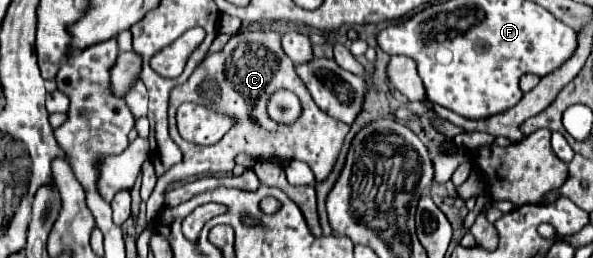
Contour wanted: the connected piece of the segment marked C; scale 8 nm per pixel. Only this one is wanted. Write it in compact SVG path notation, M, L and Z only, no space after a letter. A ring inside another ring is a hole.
M238 31L222 51L210 53L200 67L192 73L192 77L184 83L172 89L170 93L170 137L184 153L184 161L172 167L166 175L158 177L156 189L148 199L148 219L156 215L156 211L164 205L164 193L166 187L174 181L182 181L192 175L200 173L218 173L218 171L232 171L234 159L240 153L250 155L256 161L270 161L270 159L282 159L282 161L304 161L314 171L316 181L322 181L330 175L330 171L336 165L336 159L340 155L344 137L348 135L350 127L346 123L340 123L338 119L332 119L328 113L318 109L314 99L310 97L306 85L296 75L292 61L284 53L280 45L280 35L272 31ZM220 89L220 97L218 97ZM278 89L288 89L298 95L302 113L296 119L296 123L284 125L276 123L268 117L266 105L270 101L270 95ZM182 103L200 103L216 113L226 113L234 119L232 129L218 141L216 145L194 145L184 141L178 135L176 129L176 109Z

